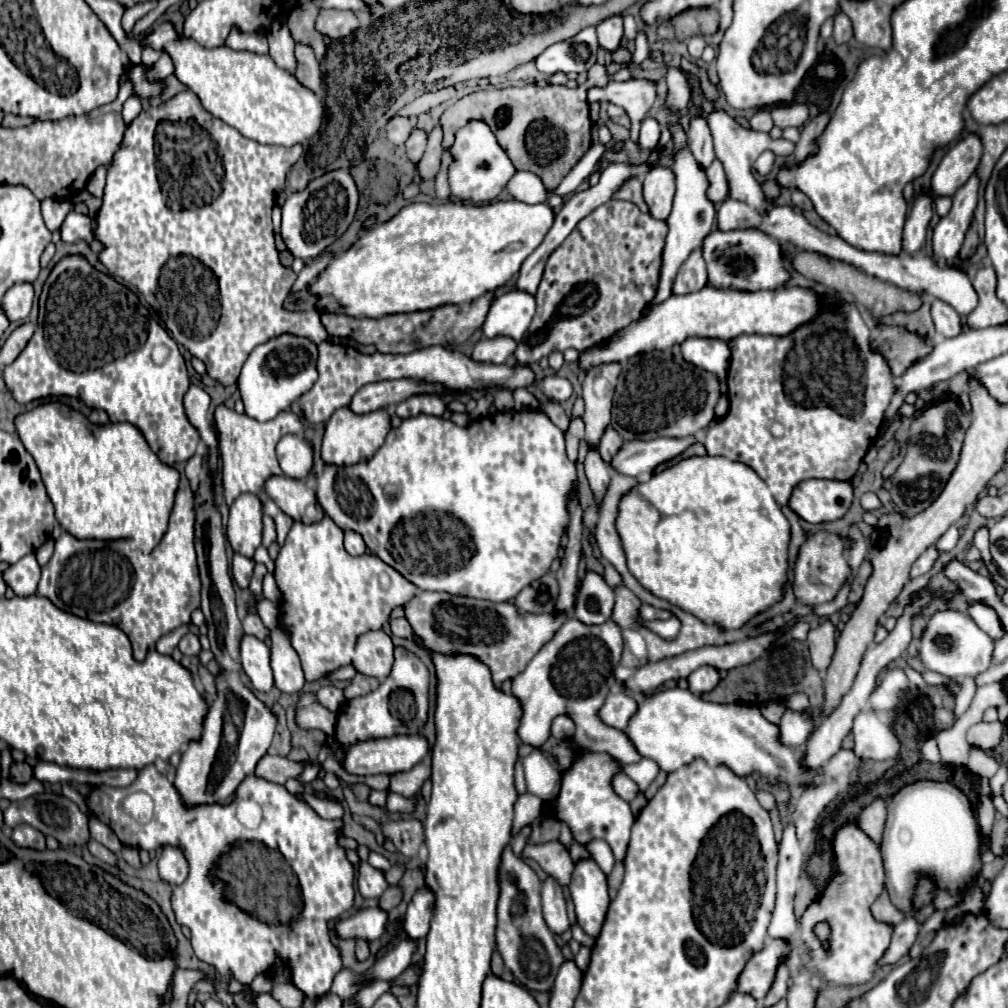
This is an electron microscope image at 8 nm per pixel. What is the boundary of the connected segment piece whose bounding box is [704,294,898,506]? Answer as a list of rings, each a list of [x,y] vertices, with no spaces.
[[[818,294],[818,300],[820,300],[820,312],[816,314],[816,318],[812,318],[810,322],[798,326],[794,332],[790,332],[786,336],[738,336],[738,338],[732,338],[728,342],[730,352],[732,352],[730,366],[728,366],[730,410],[724,418],[718,420],[718,424],[712,424],[708,428],[708,434],[706,434],[706,440],[704,440],[706,452],[710,456],[720,454],[720,456],[726,456],[730,460],[748,464],[768,484],[768,488],[770,488],[774,500],[778,502],[778,506],[786,506],[792,490],[808,478],[826,478],[826,480],[848,480],[848,478],[852,478],[856,474],[862,458],[866,456],[868,448],[878,438],[880,424],[884,420],[884,412],[888,410],[890,400],[898,390],[896,382],[894,382],[894,376],[890,372],[888,360],[884,358],[884,354],[872,350],[872,346],[870,346],[870,328],[866,326],[866,322],[864,322],[862,314],[858,312],[856,304],[854,302],[842,302],[840,298],[836,298],[832,294]]]

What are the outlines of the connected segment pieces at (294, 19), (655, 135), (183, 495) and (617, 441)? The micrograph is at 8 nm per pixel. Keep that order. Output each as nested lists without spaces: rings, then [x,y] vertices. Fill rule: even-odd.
[[[310,6],[308,10],[290,14],[288,16],[288,28],[290,28],[290,34],[296,42],[312,44],[312,48],[316,50],[316,60],[322,62],[324,56],[326,56],[326,46],[322,42],[322,34],[316,32],[316,28],[314,28],[318,10],[320,10],[318,6]]]
[[[644,118],[642,126],[640,126],[640,138],[638,138],[638,148],[640,150],[652,150],[656,148],[660,138],[660,126],[654,118]]]
[[[178,490],[170,526],[160,540],[160,544],[150,554],[140,554],[140,550],[134,550],[128,540],[80,540],[74,538],[68,532],[62,532],[62,536],[56,540],[54,556],[50,562],[42,568],[42,578],[38,584],[40,596],[50,598],[60,610],[76,614],[80,618],[88,618],[92,622],[102,624],[114,624],[118,626],[132,642],[134,658],[144,660],[148,650],[154,648],[154,644],[164,636],[176,630],[182,624],[190,622],[190,614],[200,608],[200,574],[196,564],[196,550],[194,550],[194,522],[196,522],[196,510],[194,510],[194,494],[192,490]]]
[[[608,426],[598,442],[598,452],[604,458],[604,462],[608,462],[616,454],[616,448],[620,448],[622,444],[624,444],[624,438],[612,426]]]

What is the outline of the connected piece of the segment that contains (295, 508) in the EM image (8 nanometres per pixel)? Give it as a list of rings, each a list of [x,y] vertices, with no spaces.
[[[270,476],[264,482],[264,492],[292,520],[316,522],[324,516],[324,510],[320,504],[316,504],[314,490],[302,480],[288,476]]]

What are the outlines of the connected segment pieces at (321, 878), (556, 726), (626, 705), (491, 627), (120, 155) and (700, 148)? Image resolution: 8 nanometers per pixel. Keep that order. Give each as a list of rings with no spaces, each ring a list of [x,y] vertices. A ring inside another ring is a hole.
[[[154,764],[146,766],[140,770],[138,778],[126,786],[126,788],[112,788],[106,784],[100,786],[90,786],[90,784],[78,784],[76,790],[84,796],[86,806],[90,810],[92,816],[96,816],[100,822],[108,824],[116,836],[120,838],[120,842],[124,846],[132,846],[132,848],[142,848],[142,850],[156,850],[160,846],[178,846],[184,850],[186,860],[190,864],[190,874],[180,886],[174,888],[172,894],[172,908],[176,914],[178,924],[188,926],[192,930],[192,948],[196,952],[196,956],[212,966],[216,966],[220,980],[228,982],[230,974],[236,976],[236,980],[240,980],[242,984],[250,984],[254,980],[256,974],[268,974],[274,958],[282,956],[288,960],[290,968],[292,968],[292,982],[294,986],[298,986],[308,998],[322,998],[330,986],[334,976],[340,972],[342,968],[342,960],[340,960],[340,952],[338,948],[332,944],[330,940],[330,928],[328,924],[332,920],[338,920],[342,912],[350,910],[354,904],[354,868],[350,868],[350,862],[346,858],[344,848],[338,844],[338,830],[342,826],[342,820],[324,820],[320,818],[306,802],[296,800],[284,786],[268,782],[264,778],[258,778],[256,774],[250,774],[236,790],[234,802],[230,804],[196,804],[196,806],[188,806],[180,792],[176,790],[176,786],[166,778],[166,774],[158,772]],[[132,792],[146,792],[152,796],[154,800],[154,822],[148,824],[138,824],[136,820],[132,820],[126,812],[122,812],[120,808],[120,800]],[[240,800],[256,800],[256,804],[262,808],[262,820],[258,824],[258,828],[246,828],[238,822],[236,818],[236,802]],[[242,840],[254,840],[254,842],[262,842],[272,850],[278,850],[284,860],[290,864],[292,872],[296,874],[298,882],[300,882],[300,898],[302,898],[302,910],[296,914],[292,924],[282,924],[282,922],[264,922],[256,916],[250,916],[248,912],[244,912],[242,908],[238,908],[236,904],[226,900],[226,882],[220,878],[220,858],[224,854],[228,854],[230,850],[234,850]]]
[[[558,716],[554,722],[552,722],[552,736],[554,738],[560,738],[560,740],[566,740],[566,738],[572,738],[574,734],[574,724],[568,716]]]
[[[610,694],[600,710],[600,718],[608,726],[612,726],[616,730],[624,730],[634,712],[636,712],[636,700],[632,696]]]
[[[418,592],[406,606],[406,618],[414,632],[424,640],[424,646],[436,652],[464,652],[480,658],[494,676],[494,684],[520,674],[528,660],[554,636],[554,632],[568,618],[566,614],[544,616],[520,616],[512,602],[488,602],[464,596],[450,596],[444,592]]]
[[[186,90],[158,106],[142,110],[140,116],[128,124],[122,144],[116,150],[108,170],[102,206],[96,216],[96,240],[104,244],[98,260],[108,268],[112,278],[120,278],[124,284],[134,286],[160,314],[166,330],[172,332],[172,338],[182,344],[192,356],[200,358],[208,368],[208,376],[216,378],[224,386],[236,384],[248,354],[258,344],[274,336],[292,332],[308,336],[316,344],[328,340],[328,332],[320,322],[320,316],[298,316],[284,310],[282,306],[288,290],[296,280],[296,274],[292,268],[280,264],[270,212],[278,192],[284,188],[288,170],[298,162],[300,156],[302,144],[294,144],[290,148],[264,146],[260,142],[244,138],[236,128],[208,114],[200,106],[196,96]],[[164,120],[172,120],[172,124],[200,124],[200,128],[204,128],[204,132],[208,132],[208,136],[216,140],[216,152],[220,152],[220,160],[224,160],[224,188],[220,190],[220,196],[212,200],[212,204],[180,211],[173,211],[168,208],[168,204],[164,204],[164,192],[160,192],[160,182],[156,180],[154,156],[156,128],[160,128]],[[182,256],[198,260],[206,268],[176,268],[176,264],[182,264],[178,262],[182,260]]]
[[[696,114],[690,118],[688,138],[692,144],[692,154],[696,156],[698,164],[708,168],[712,164],[712,160],[716,158],[716,154],[714,154],[714,144],[712,144],[712,132],[710,132],[704,116]]]

